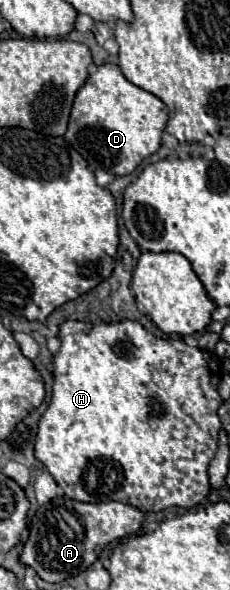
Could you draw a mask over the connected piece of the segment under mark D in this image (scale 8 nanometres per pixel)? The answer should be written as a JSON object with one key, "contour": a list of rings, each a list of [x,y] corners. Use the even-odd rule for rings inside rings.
{"contour":[[[101,64],[97,66],[89,78],[85,80],[83,88],[77,92],[73,108],[71,108],[71,118],[69,118],[69,128],[65,132],[65,140],[87,160],[89,168],[95,170],[107,170],[115,176],[127,176],[131,174],[147,156],[159,150],[161,146],[161,136],[165,130],[169,118],[167,106],[153,96],[151,92],[145,92],[131,84],[115,64]]]}

